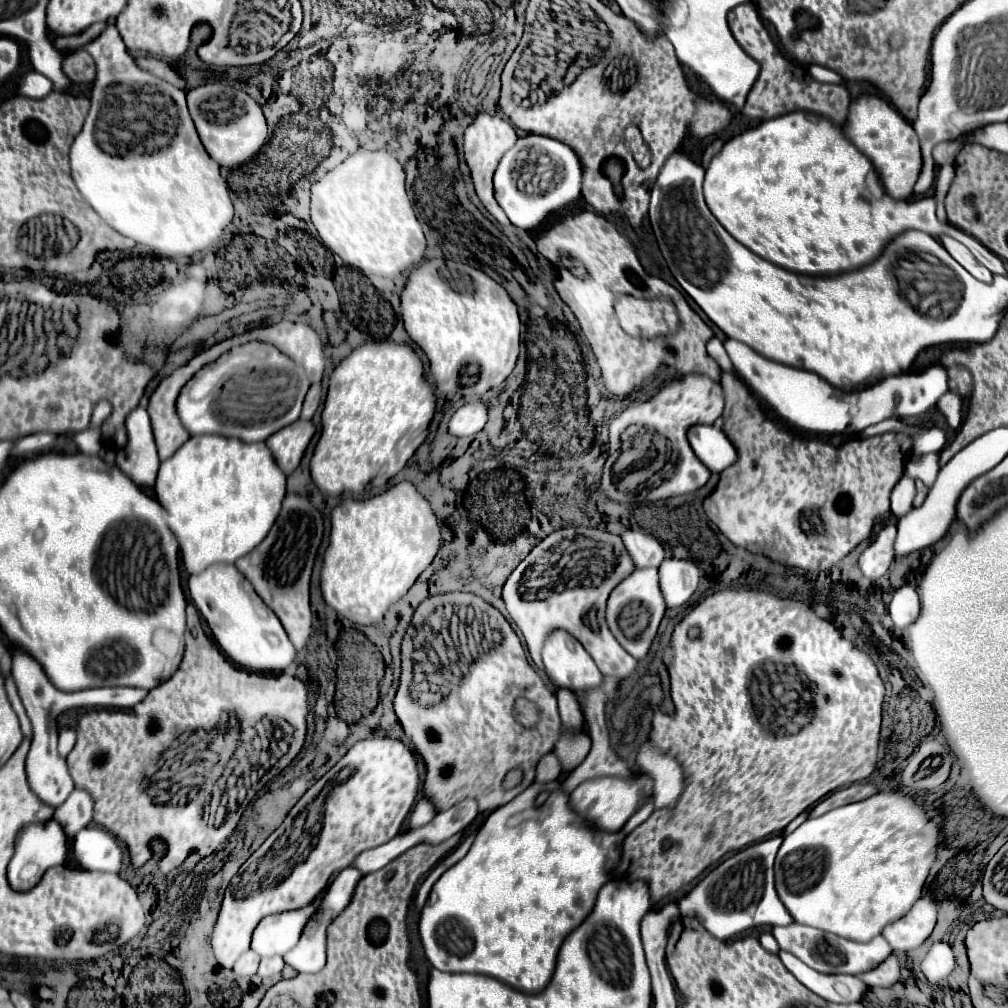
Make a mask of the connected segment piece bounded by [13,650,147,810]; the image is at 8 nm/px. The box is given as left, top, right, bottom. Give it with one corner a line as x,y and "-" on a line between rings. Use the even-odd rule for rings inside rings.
13,650
13,680
19,692
19,698
25,706
25,712
31,720
33,738
31,738
31,750
27,754
27,782
31,792
37,796
39,802
45,806
51,806
53,810
59,808
67,796
73,792
73,780
67,770
65,758
57,752
57,720
69,710
77,708
117,708
132,709
135,704
141,702
147,696
147,690
141,688
93,688
93,690
79,690
79,692
61,692
53,688
53,684
47,680
41,666
27,654

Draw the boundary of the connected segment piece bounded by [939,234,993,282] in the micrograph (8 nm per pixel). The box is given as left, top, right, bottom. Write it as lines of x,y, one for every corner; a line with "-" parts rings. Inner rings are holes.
941,234
939,240
941,240
943,248
945,248
971,276
975,276
975,278
981,280
981,282
993,282
993,274
991,274
983,264
979,264
979,262
975,260
975,256
973,256
961,242
957,242
955,238
951,238
951,236
947,236
947,234

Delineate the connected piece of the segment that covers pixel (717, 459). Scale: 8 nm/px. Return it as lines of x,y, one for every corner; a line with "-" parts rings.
699,424
691,426
687,430
687,440
697,458
715,474
737,460
737,452
721,428

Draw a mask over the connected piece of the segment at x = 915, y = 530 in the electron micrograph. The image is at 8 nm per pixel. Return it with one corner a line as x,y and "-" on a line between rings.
975,442
967,444
961,452
957,452
941,470
939,470
939,476
937,476
937,482
935,482
933,488
928,492
923,506
919,508
913,508
909,514
905,514
899,524
897,524
897,538
895,538
895,544
893,544
893,554
895,556
907,556
911,552
917,552
917,550
923,550
923,548
929,548
933,546
935,542
939,542
949,524
955,520
957,516
957,500
961,498
963,490
969,486
969,482
975,480
975,468
977,468
977,462
983,464
983,470
989,472
991,468
997,466
997,460
989,460
989,458
979,458
977,460
977,452
975,452

